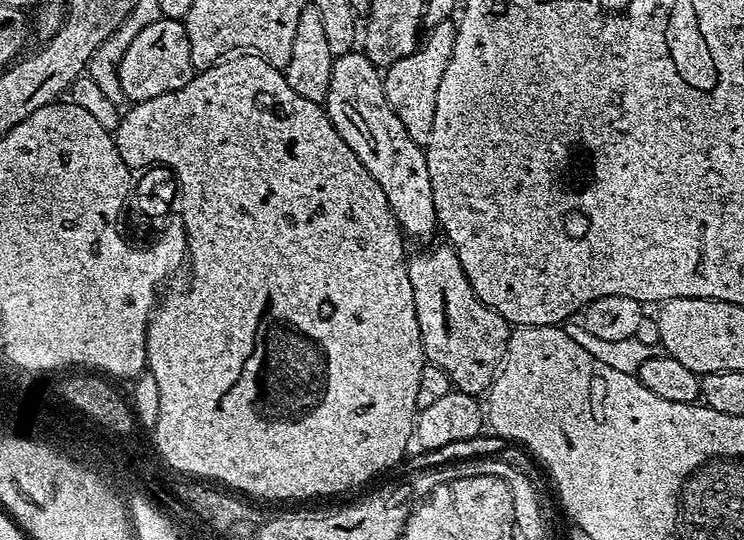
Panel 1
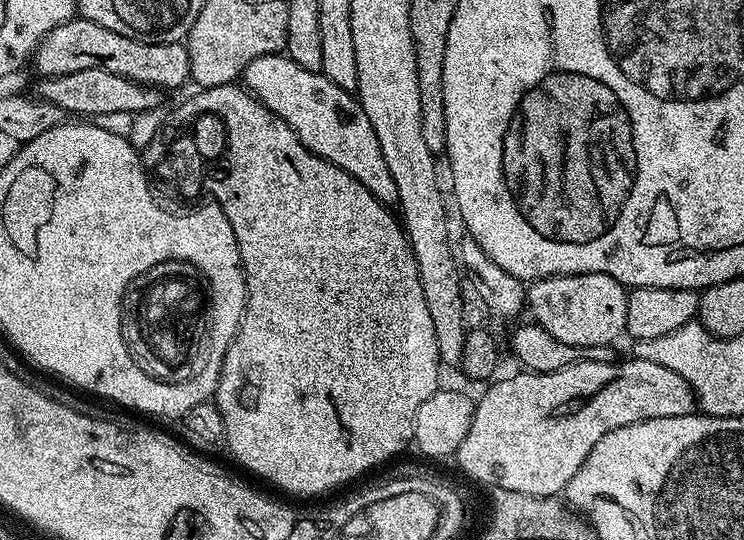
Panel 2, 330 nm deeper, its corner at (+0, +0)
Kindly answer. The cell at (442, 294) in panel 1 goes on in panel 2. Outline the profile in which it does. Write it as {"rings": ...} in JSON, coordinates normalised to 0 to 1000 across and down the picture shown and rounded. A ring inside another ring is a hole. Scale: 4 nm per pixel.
{"rings":[[[386,100],[341,107],[341,115],[336,115],[336,122],[328,126],[325,156],[368,213],[379,219],[379,226],[384,226],[384,233],[390,233],[390,241],[401,248],[403,261],[423,289],[442,296],[449,307],[481,330],[481,337],[487,337],[487,344],[492,344],[492,352],[497,352],[497,359],[503,359],[503,367],[508,367],[515,378],[527,381],[534,376],[535,344],[530,344],[530,330],[524,315],[519,315],[519,293],[513,293],[513,270],[508,270],[508,248],[503,248],[503,233],[497,233],[497,219],[492,219],[492,204],[487,204],[483,183],[474,172],[444,152],[444,144],[438,144],[431,131],[418,133],[401,122],[401,115],[395,115]]]}

